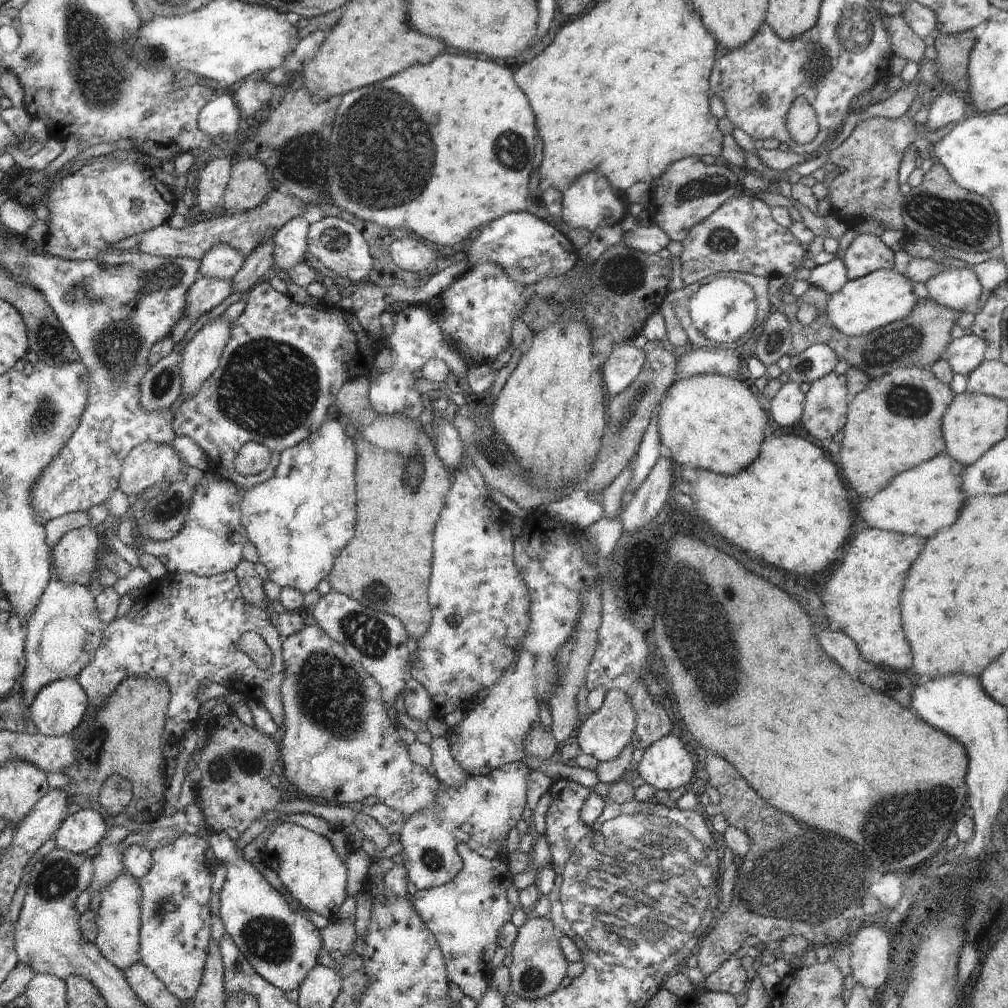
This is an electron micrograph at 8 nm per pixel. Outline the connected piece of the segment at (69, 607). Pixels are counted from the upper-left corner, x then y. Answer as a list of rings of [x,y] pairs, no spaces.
[[[51,578],[39,598],[35,611],[27,618],[24,649],[25,669],[16,690],[21,693],[22,718],[26,732],[38,727],[31,721],[31,704],[44,686],[60,679],[76,678],[94,658],[107,623],[98,616],[89,587],[66,584]]]

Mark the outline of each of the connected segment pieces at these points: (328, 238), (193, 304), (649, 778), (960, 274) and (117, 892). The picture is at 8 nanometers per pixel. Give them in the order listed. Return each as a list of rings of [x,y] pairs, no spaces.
[[[324,216],[320,221],[312,223],[307,234],[307,252],[322,262],[328,270],[336,272],[338,276],[348,278],[352,282],[360,282],[360,280],[368,282],[373,265],[371,248],[359,229],[343,218]]]
[[[197,278],[185,296],[183,315],[172,325],[170,337],[176,346],[200,316],[204,316],[232,294],[231,280]]]
[[[676,731],[646,748],[642,760],[635,764],[644,782],[657,790],[689,787],[696,771],[684,745],[684,738]]]
[[[946,266],[925,285],[930,299],[962,314],[975,311],[983,287],[971,266],[969,268]]]
[[[124,871],[112,884],[102,890],[99,908],[96,910],[98,927],[95,945],[102,956],[119,968],[123,974],[126,969],[141,962],[139,934],[141,927],[142,889],[137,878]]]

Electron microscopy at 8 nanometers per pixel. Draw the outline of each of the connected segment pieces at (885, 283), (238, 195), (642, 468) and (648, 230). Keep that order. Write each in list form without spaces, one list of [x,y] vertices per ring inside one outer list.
[[[893,268],[878,269],[856,280],[849,280],[828,299],[829,323],[848,336],[857,337],[874,332],[907,317],[919,298],[914,295],[911,280]]]
[[[243,156],[231,166],[231,177],[223,196],[226,213],[246,212],[256,208],[274,186],[265,165]]]
[[[658,403],[648,426],[646,426],[639,449],[637,450],[638,459],[634,470],[634,477],[631,479],[625,491],[636,490],[653,469],[656,461],[662,456],[664,451],[663,442],[659,433],[659,414],[661,404]]]
[[[651,224],[628,231],[622,236],[620,243],[632,250],[653,255],[666,249],[670,241],[663,228],[657,224]]]

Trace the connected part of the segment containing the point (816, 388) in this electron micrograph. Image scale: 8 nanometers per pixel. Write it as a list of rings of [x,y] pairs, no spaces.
[[[832,372],[810,382],[800,422],[810,436],[826,445],[845,427],[849,401],[845,375]]]

